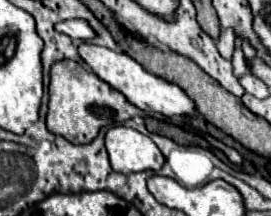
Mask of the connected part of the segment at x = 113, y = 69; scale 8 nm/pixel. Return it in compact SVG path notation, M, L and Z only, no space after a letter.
M88 42L78 46L78 54L100 80L104 80L110 88L118 90L120 94L124 94L126 100L130 104L138 106L140 110L160 112L164 116L184 116L184 114L196 112L194 102L176 84L170 84L170 82L146 72L134 58L130 58L126 54L120 54L120 52L114 52L110 48L102 48L96 44L88 44Z

